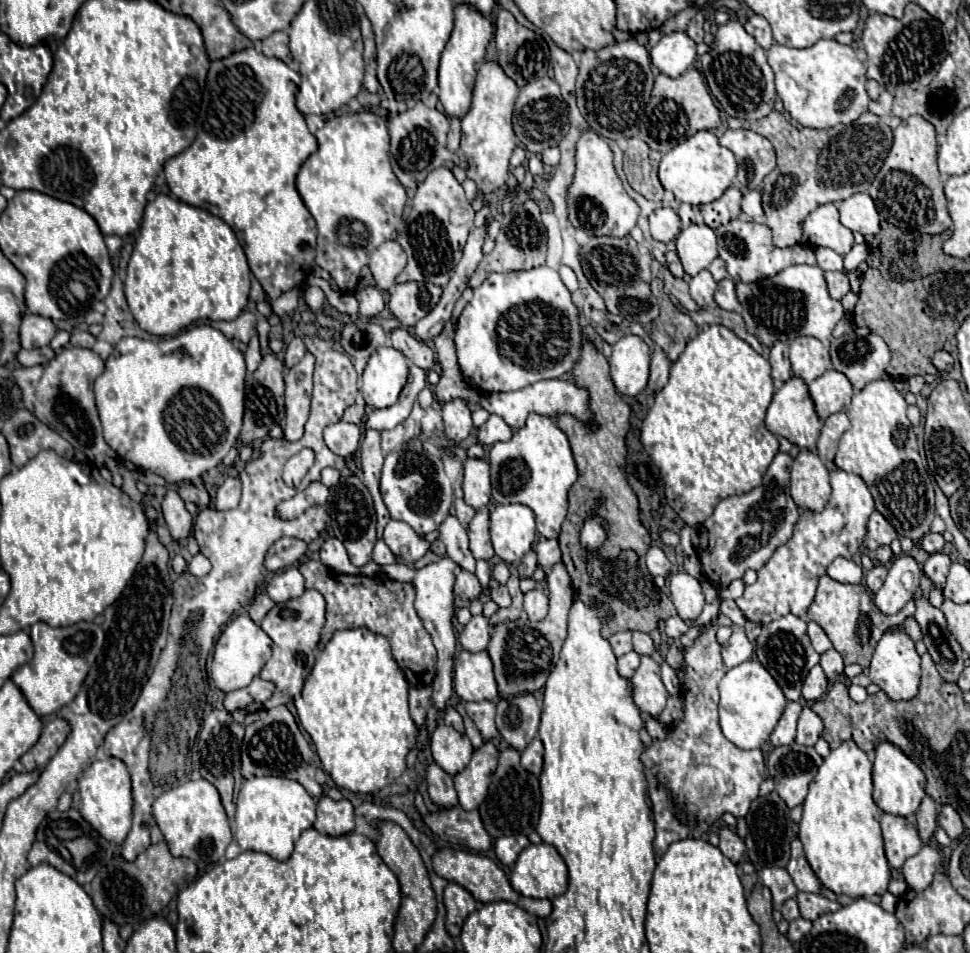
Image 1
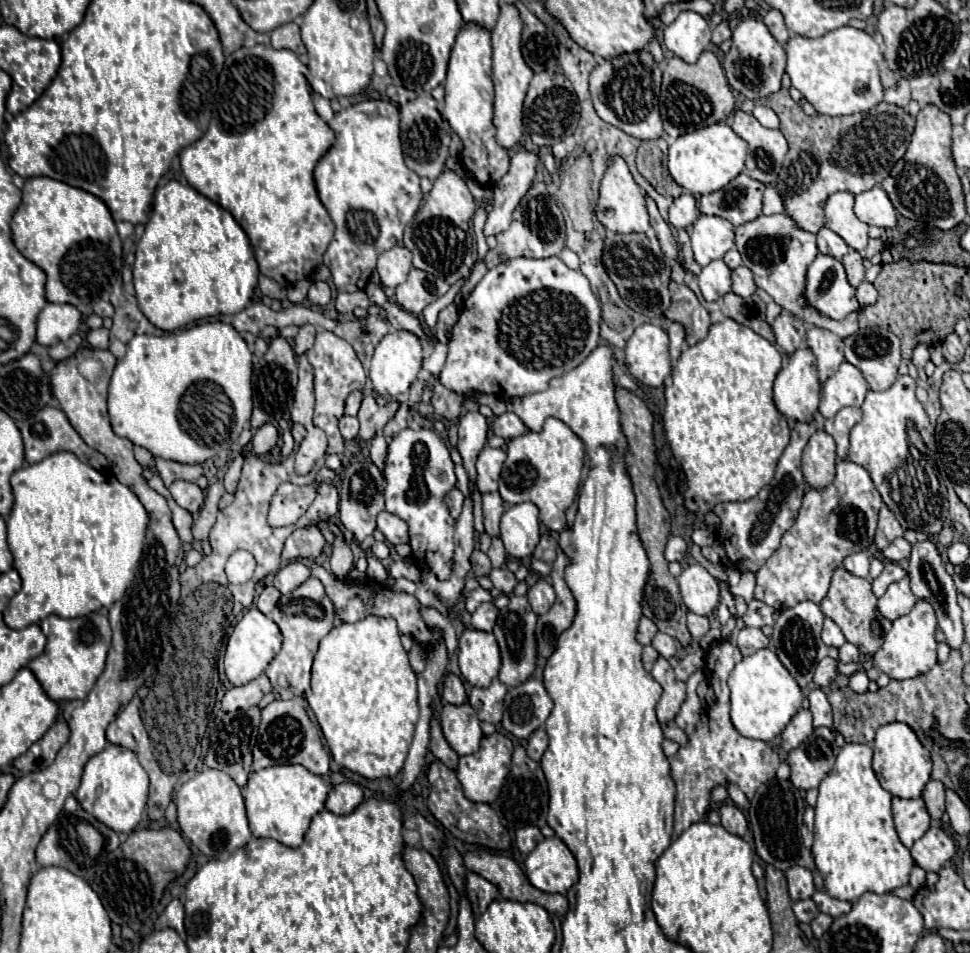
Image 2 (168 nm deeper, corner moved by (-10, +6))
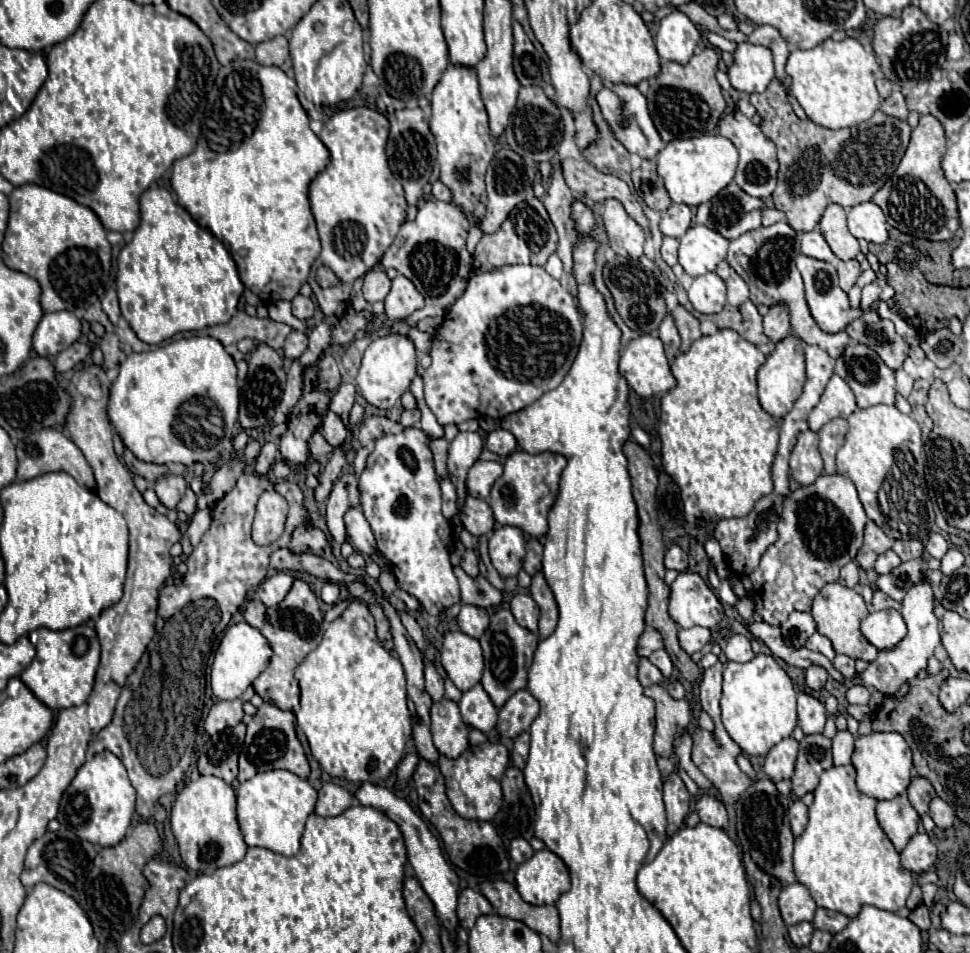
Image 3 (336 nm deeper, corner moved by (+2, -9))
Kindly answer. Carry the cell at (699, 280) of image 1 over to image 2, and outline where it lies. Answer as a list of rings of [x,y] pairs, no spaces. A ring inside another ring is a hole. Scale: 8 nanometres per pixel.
[[[714,260],[708,266],[704,266],[702,272],[698,274],[698,286],[700,286],[704,300],[712,302],[728,294],[732,288],[730,274],[732,270],[724,264],[724,260]]]

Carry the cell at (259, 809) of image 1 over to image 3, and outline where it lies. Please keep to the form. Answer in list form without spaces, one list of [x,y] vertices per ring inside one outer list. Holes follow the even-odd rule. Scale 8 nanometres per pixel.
[[[266,771],[254,775],[236,787],[238,825],[248,847],[264,847],[274,853],[294,857],[300,849],[300,837],[308,815],[314,811],[318,793],[306,781],[290,771]]]

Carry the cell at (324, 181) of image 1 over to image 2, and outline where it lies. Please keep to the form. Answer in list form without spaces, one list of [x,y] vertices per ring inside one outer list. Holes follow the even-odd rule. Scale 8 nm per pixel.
[[[364,100],[352,104],[336,112],[334,118],[328,122],[328,126],[336,134],[336,142],[316,164],[314,180],[318,196],[336,226],[334,240],[324,252],[324,264],[330,268],[338,292],[358,292],[366,288],[368,278],[376,268],[376,258],[382,252],[402,242],[402,232],[420,206],[422,200],[420,178],[404,164],[398,124],[400,124],[398,108],[392,102],[384,100]]]

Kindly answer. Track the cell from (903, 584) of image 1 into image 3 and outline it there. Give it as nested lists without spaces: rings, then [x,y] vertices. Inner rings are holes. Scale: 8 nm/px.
[[[884,609],[870,613],[862,625],[862,635],[876,647],[886,649],[894,647],[904,635],[906,635],[906,623],[902,619],[902,613],[896,609]]]

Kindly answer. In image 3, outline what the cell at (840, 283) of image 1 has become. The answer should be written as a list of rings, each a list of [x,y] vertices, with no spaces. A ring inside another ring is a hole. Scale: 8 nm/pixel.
[[[856,259],[852,261],[838,261],[838,277],[840,277],[840,287],[844,291],[850,291],[850,287],[856,283],[858,275],[860,275],[860,263]]]

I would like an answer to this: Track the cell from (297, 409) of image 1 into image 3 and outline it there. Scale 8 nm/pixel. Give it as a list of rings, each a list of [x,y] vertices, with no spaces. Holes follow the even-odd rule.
[[[294,361],[288,371],[288,385],[286,385],[282,403],[278,405],[278,411],[274,415],[274,425],[286,423],[286,419],[288,419],[290,411],[294,409],[294,405],[298,403],[300,395],[302,395],[302,365],[300,365],[300,361]]]

